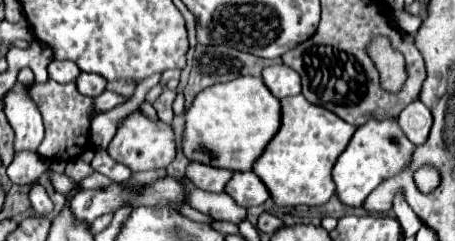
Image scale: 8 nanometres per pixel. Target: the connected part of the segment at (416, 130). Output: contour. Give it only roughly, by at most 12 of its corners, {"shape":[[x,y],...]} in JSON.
{"shape":[[421,100],[411,102],[397,118],[413,144],[423,144],[433,118]]}

